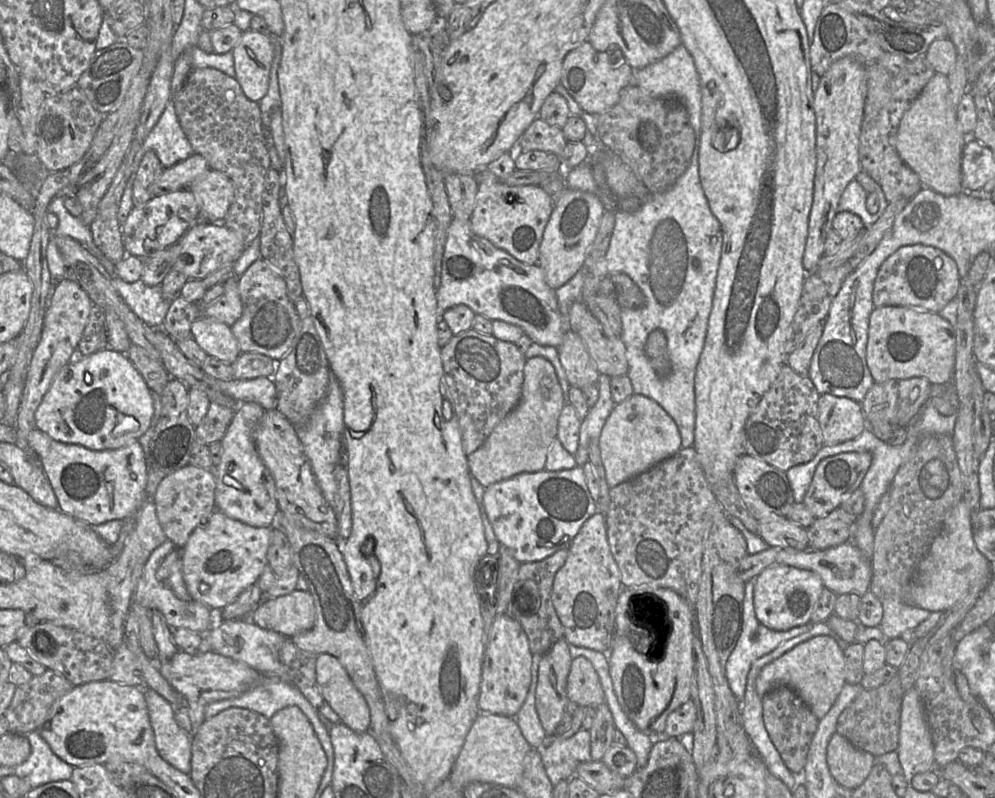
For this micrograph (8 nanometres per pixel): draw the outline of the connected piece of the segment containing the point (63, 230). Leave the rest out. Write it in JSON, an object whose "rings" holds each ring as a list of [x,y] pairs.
{"rings":[[[64,196],[54,198],[49,203],[47,211],[58,218],[58,225],[54,229],[57,234],[67,235],[79,242],[101,262],[110,275],[115,276],[115,265],[95,245],[90,226],[85,224],[81,217],[73,216],[65,208]]]}

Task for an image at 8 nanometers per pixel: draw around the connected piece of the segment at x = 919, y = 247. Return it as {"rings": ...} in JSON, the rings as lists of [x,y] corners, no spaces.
{"rings":[[[922,244],[902,246],[880,266],[873,288],[873,304],[883,306],[921,306],[938,313],[956,297],[961,278],[956,262],[943,251]]]}

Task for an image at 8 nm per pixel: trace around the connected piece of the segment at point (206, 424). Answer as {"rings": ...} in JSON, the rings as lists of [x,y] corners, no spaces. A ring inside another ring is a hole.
{"rings":[[[211,402],[202,422],[196,426],[196,441],[205,445],[221,442],[235,414],[231,408]]]}

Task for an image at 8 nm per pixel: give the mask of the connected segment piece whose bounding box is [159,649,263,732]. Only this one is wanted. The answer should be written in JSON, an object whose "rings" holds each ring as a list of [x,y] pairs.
{"rings":[[[177,650],[168,661],[159,665],[159,670],[171,686],[184,698],[184,704],[190,708],[190,717],[195,732],[206,721],[207,705],[225,699],[236,698],[255,687],[263,675],[248,664],[223,656],[214,651],[201,654],[189,654]]]}

